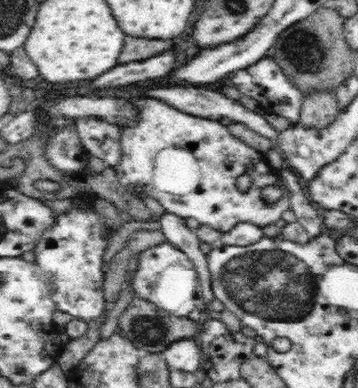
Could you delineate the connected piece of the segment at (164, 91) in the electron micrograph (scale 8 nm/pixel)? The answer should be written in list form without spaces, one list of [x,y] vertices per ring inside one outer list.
[[[162,87],[162,89],[154,89],[154,91],[152,89],[150,91],[144,91],[144,95],[156,97],[156,99],[162,99],[162,101],[168,101],[167,104],[171,107],[176,107],[176,109],[184,113],[195,115],[197,118],[203,117],[219,120],[221,117],[226,117],[232,122],[243,123],[252,129],[252,131],[271,140],[276,139],[279,133],[266,121],[263,114],[249,111],[240,103],[222,95],[220,91],[208,91],[208,89],[202,89],[202,87]]]

